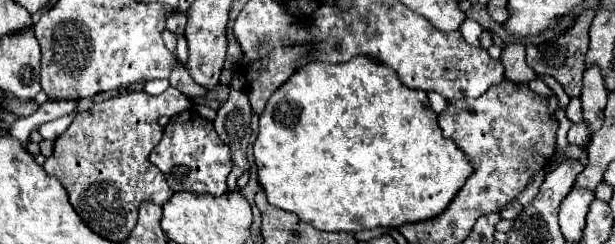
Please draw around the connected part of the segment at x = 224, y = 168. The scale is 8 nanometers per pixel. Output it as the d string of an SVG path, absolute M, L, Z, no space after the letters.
M186 110L170 118L160 144L150 152L150 162L162 170L174 192L186 190L212 196L226 192L226 176L232 170L230 148L218 138L212 122L202 118L196 110Z

